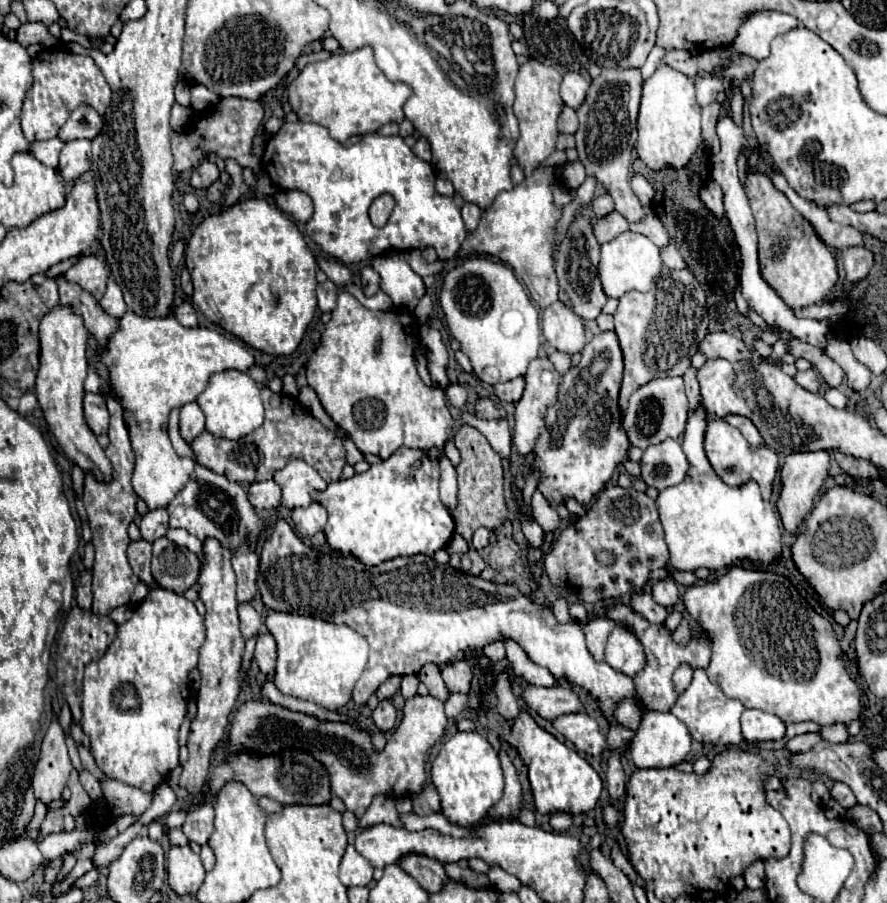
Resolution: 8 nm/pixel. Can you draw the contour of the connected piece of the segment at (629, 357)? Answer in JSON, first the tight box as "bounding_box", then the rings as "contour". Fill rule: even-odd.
{"bounding_box":[615,268,709,410],"contour":[[[663,268],[649,292],[627,292],[619,298],[615,332],[625,360],[623,386],[619,394],[621,410],[627,408],[629,396],[649,380],[657,376],[683,376],[691,366],[691,356],[697,352],[699,334],[707,334],[707,326],[709,312],[705,292],[687,270],[671,272],[669,268]],[[669,294],[673,294],[673,298]]]}

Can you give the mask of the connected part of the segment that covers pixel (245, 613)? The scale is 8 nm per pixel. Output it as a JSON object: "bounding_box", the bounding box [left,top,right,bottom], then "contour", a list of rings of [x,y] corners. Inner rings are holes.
{"bounding_box":[239,602,263,640],"contour":[[[251,602],[239,604],[239,620],[241,620],[241,634],[243,634],[245,640],[249,640],[249,638],[259,634],[259,626],[261,626],[263,618],[255,612]]]}

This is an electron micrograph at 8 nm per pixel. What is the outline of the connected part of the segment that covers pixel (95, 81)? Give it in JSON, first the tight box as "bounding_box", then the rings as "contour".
{"bounding_box":[21,50,111,142],"contour":[[[67,50],[41,52],[37,58],[33,58],[33,78],[35,82],[27,92],[21,114],[21,128],[29,142],[55,138],[61,124],[65,124],[73,108],[79,104],[93,106],[97,112],[101,112],[101,116],[105,116],[105,110],[111,104],[111,88],[91,56],[71,54]]]}

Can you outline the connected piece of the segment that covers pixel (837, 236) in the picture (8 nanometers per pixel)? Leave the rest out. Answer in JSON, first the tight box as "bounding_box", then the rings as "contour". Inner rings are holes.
{"bounding_box":[769,172,863,250],"contour":[[[773,172],[769,178],[771,178],[773,186],[775,186],[777,190],[781,190],[781,192],[789,198],[789,202],[793,204],[793,208],[795,208],[805,220],[811,222],[811,226],[815,228],[815,232],[819,234],[819,238],[821,238],[829,248],[833,248],[833,250],[845,250],[845,248],[853,248],[853,246],[857,246],[857,244],[863,244],[861,234],[859,234],[855,228],[833,222],[833,220],[829,218],[829,214],[827,214],[823,208],[819,208],[817,204],[813,204],[813,202],[809,202],[809,200],[797,196],[795,190],[789,188],[787,180],[785,180],[781,174]]]}

